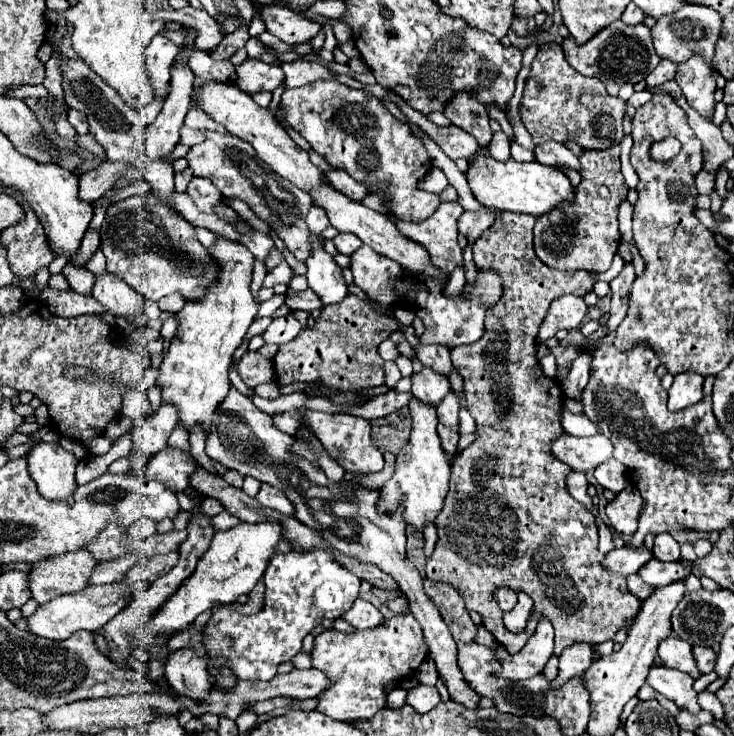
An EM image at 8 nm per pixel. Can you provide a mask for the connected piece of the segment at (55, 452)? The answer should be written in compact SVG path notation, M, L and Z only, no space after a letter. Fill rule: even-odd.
M58 442L36 444L28 452L28 472L34 478L42 498L50 502L64 502L76 492L76 464L72 452L64 450Z

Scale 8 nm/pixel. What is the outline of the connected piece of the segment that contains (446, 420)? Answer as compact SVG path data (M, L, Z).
M448 392L448 396L436 406L440 424L450 426L452 430L456 430L458 428L458 410L460 410L460 404L458 404L456 394L454 392Z

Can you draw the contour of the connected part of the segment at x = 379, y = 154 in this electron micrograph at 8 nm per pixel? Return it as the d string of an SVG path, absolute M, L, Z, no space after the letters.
M326 82L284 90L282 106L290 126L298 130L332 168L346 170L360 184L388 194L388 198L384 198L388 216L420 222L432 216L440 206L440 194L418 188L418 182L432 168L422 140L416 138L406 124L396 120L378 98L368 98L366 92L338 82Z

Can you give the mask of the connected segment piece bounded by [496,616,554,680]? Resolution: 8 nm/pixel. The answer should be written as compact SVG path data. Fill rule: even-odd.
M540 618L534 634L528 638L526 646L512 654L510 660L504 660L502 670L496 676L510 678L510 680L526 680L540 674L554 652L554 628L550 620Z

